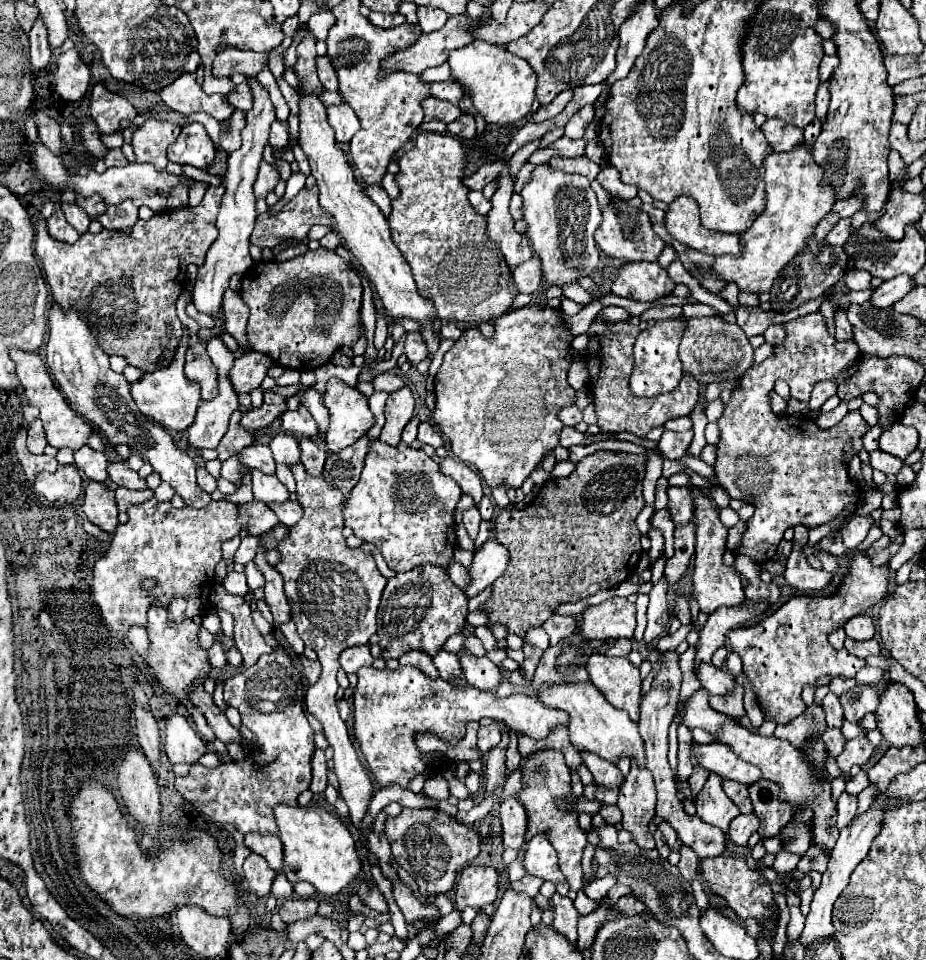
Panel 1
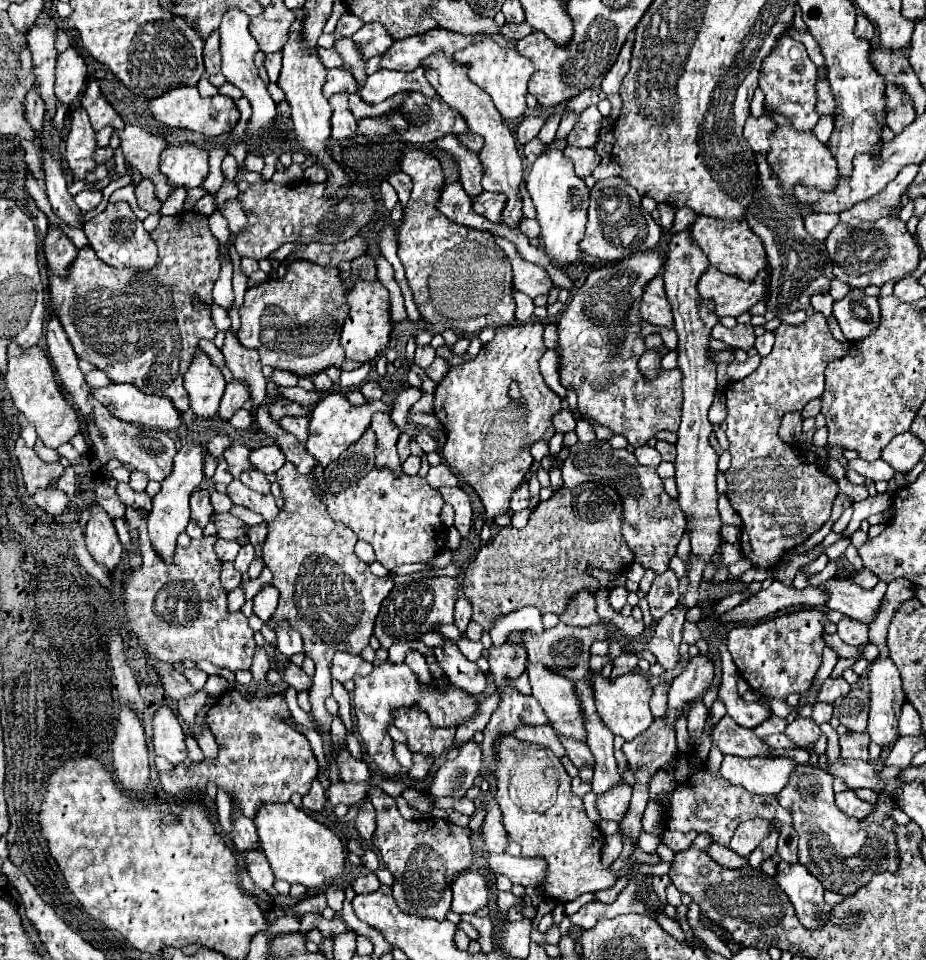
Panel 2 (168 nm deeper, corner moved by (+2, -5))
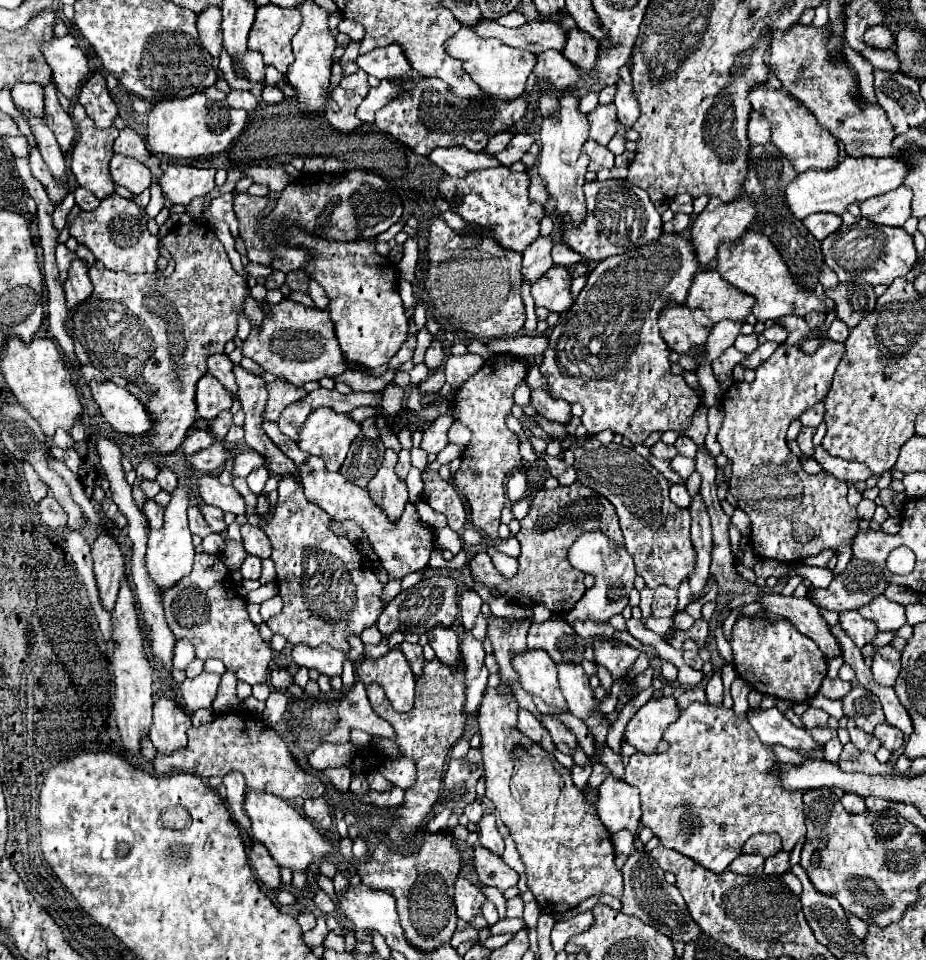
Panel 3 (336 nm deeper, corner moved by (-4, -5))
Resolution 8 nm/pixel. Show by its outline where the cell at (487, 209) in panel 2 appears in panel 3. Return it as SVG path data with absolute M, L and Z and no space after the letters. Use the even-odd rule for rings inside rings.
M495 166L479 172L469 172L467 178L451 178L443 176L439 182L439 194L449 202L453 212L457 212L467 226L465 234L475 236L491 236L505 250L513 250L523 254L529 244L533 244L539 236L539 222L545 216L541 204L535 204L529 198L529 174L513 172L505 166Z

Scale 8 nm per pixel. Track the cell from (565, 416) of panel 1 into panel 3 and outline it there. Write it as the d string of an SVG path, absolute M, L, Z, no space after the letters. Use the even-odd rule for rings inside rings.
M531 390L531 406L549 422L567 424L571 420L571 406L563 400L551 398L545 390Z

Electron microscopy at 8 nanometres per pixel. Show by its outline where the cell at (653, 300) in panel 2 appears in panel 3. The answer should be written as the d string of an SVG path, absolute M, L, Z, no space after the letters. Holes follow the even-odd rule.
M667 304L659 316L661 338L677 354L691 356L691 348L705 348L707 336L713 328L713 320L703 316L701 310L689 310L685 306Z

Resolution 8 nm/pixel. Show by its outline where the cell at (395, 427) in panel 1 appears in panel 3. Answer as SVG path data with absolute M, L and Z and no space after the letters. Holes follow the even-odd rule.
M387 450L383 466L375 474L375 478L367 484L371 500L375 500L375 504L387 514L391 522L399 520L409 500L405 482L401 482L395 474L395 464L397 464L397 454L393 450Z

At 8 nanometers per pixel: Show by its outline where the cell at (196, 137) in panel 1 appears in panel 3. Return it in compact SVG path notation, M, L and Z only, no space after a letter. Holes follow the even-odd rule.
M161 164L161 170L163 176L157 184L171 204L187 206L193 198L205 196L215 188L215 168Z

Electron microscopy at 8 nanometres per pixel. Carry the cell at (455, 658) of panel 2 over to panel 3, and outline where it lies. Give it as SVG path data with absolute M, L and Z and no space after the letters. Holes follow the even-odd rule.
M433 628L429 634L429 644L435 650L435 656L447 664L453 666L461 660L461 652L459 652L459 638L455 634L453 628Z

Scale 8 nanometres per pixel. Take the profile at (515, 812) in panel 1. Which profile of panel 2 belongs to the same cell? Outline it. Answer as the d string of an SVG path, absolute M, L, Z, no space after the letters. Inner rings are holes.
M491 798L487 802L489 810L483 822L483 836L485 836L485 844L487 850L493 854L503 854L507 844L509 844L509 834L505 832L505 826L501 824L501 810L495 798Z

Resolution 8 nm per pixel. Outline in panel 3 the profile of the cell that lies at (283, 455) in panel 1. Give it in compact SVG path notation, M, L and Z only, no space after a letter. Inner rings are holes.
M253 450L241 452L241 454L237 454L237 456L233 458L231 476L233 476L233 478L237 478L237 476L245 478L245 476L249 476L249 472L251 472L253 468L259 468L259 466L267 466L265 458L263 458L259 452L253 452Z

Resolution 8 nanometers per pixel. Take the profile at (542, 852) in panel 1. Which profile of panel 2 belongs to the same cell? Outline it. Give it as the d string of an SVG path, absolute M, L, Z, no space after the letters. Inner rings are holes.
M491 854L487 862L495 874L505 874L513 884L523 884L525 888L545 884L545 862L541 856L513 858L509 854Z

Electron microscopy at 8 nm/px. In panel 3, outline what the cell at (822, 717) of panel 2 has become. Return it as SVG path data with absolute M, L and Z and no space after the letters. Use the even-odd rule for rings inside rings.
M809 706L805 710L805 714L801 716L801 722L807 730L817 728L817 726L827 726L827 720L829 720L829 714L825 710L819 710L819 708L813 708L813 706Z

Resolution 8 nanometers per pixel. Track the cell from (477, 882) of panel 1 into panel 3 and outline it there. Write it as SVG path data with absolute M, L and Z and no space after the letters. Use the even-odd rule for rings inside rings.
M467 878L455 880L455 908L461 920L471 920L473 916L481 914L481 906L487 898L483 896L481 888L471 884Z

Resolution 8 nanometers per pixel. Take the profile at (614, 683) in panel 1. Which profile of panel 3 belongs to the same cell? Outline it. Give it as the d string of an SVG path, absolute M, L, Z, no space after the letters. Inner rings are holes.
M673 696L661 700L651 698L627 724L625 742L629 742L643 754L665 752L667 742L663 740L663 732L669 724L677 722L679 712L681 710Z

